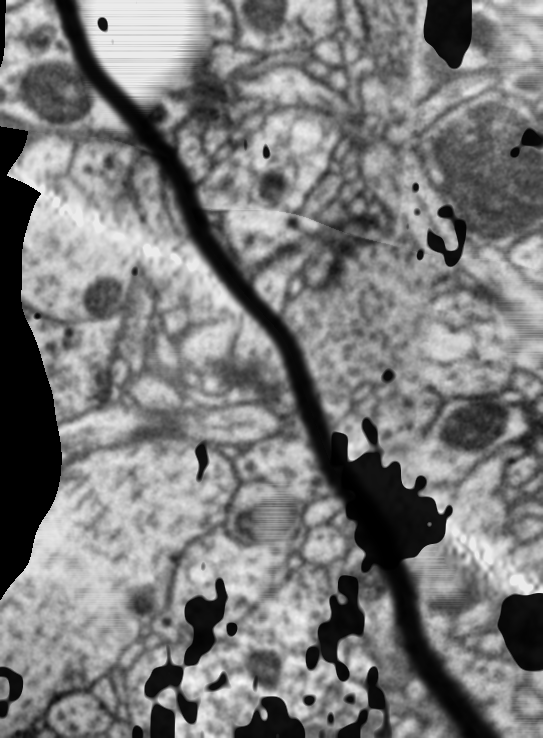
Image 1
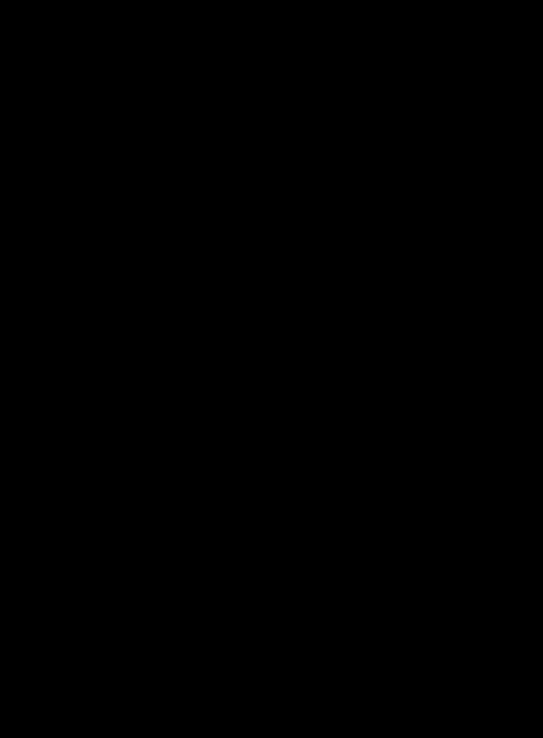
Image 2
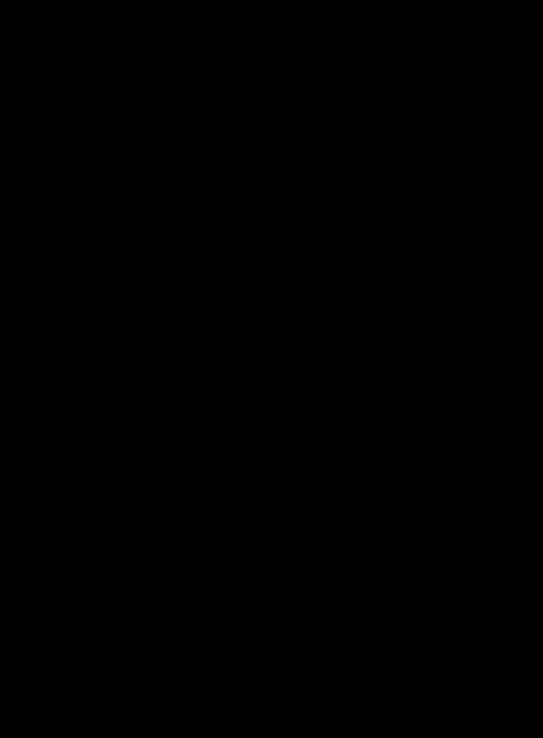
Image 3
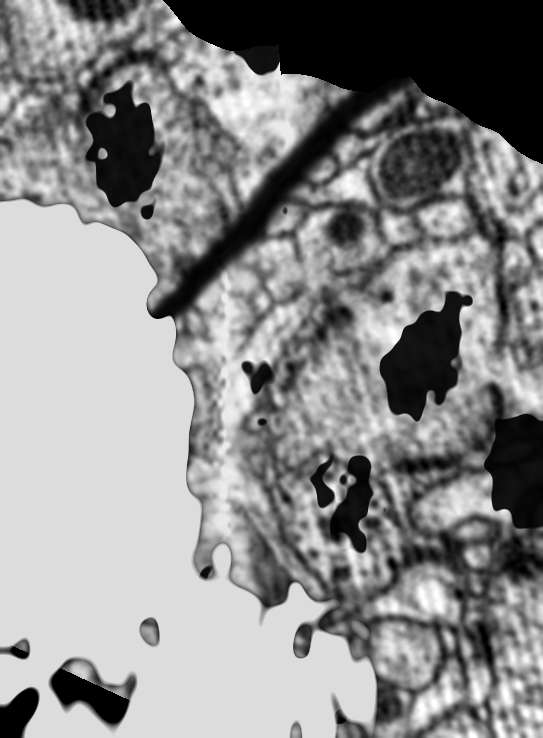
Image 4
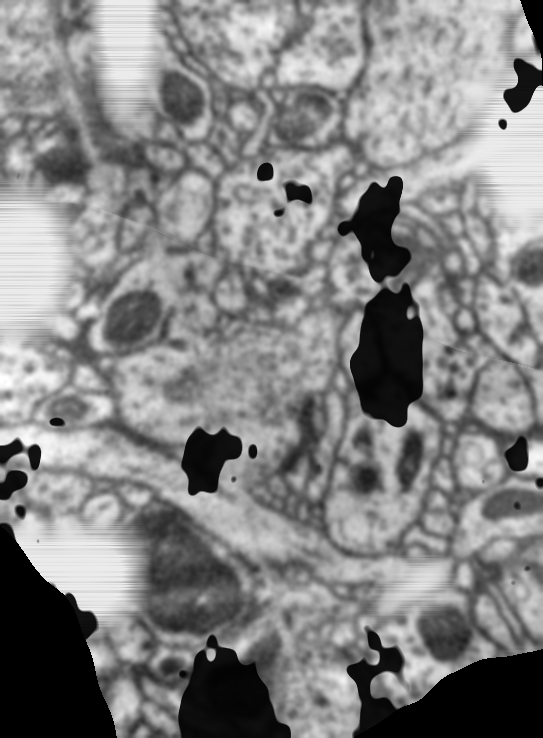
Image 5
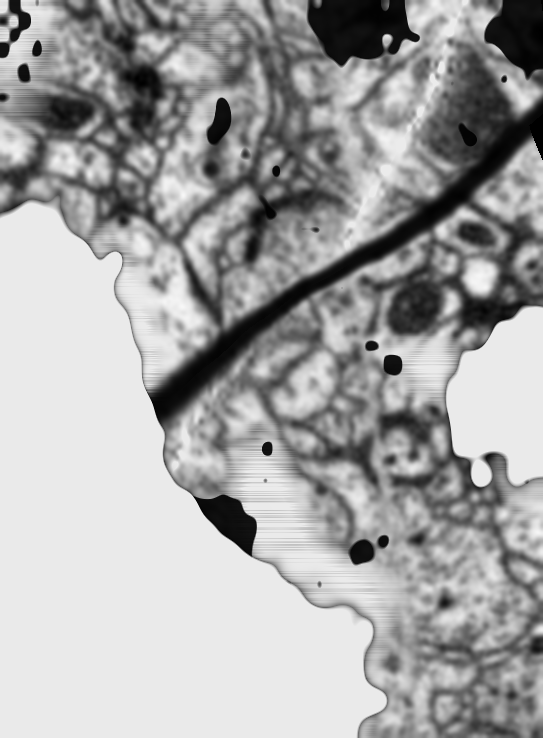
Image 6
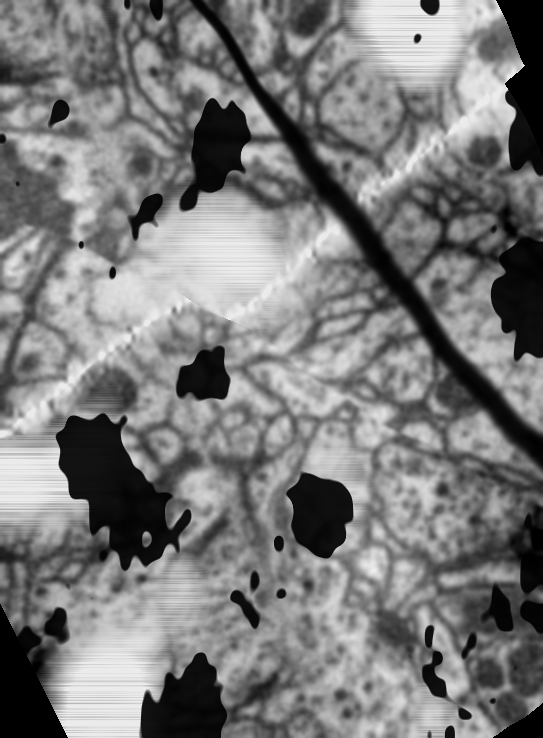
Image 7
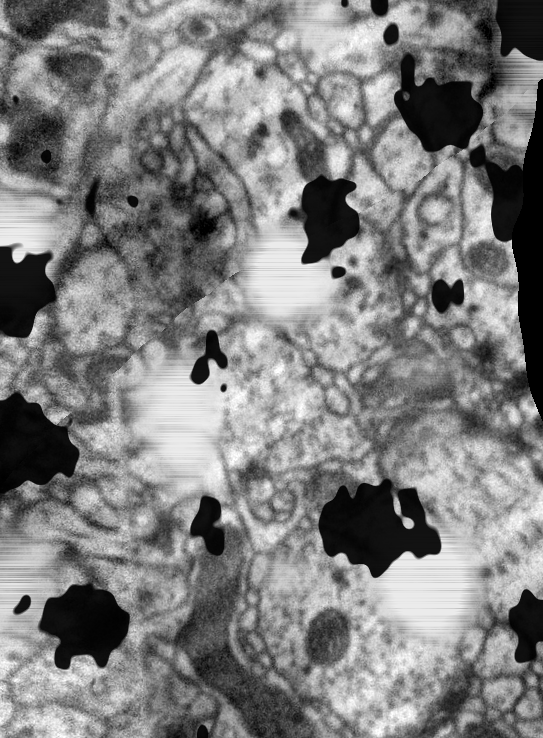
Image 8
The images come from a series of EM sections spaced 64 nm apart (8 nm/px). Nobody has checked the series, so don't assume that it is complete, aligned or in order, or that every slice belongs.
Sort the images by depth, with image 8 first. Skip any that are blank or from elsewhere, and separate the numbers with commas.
8, 5, 1, 6, 7, 4

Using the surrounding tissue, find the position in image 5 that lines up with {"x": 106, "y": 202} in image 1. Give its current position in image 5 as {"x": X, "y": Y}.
{"x": 540, "y": 354}

